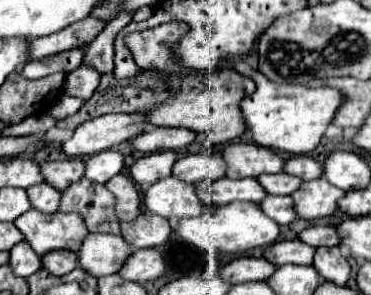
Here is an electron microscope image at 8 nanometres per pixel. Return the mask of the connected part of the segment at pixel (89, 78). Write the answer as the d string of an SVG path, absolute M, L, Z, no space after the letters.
M80 66L74 72L70 72L64 80L64 88L68 92L68 96L78 96L82 100L88 100L94 90L100 84L100 74L90 68L90 66Z

